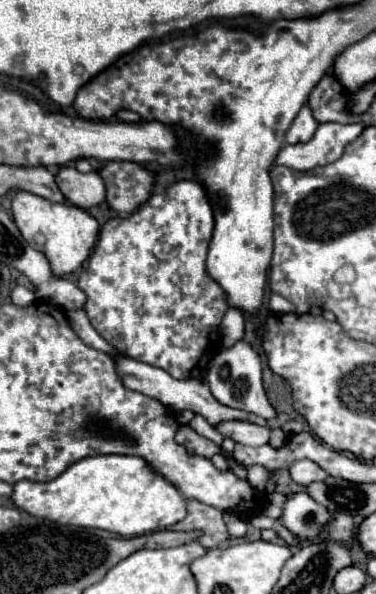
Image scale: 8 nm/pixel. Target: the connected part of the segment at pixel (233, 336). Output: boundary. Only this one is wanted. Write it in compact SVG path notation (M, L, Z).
M228 307L224 319L222 319L222 341L224 347L230 347L232 343L236 343L236 339L244 337L244 317L242 311L238 307Z

